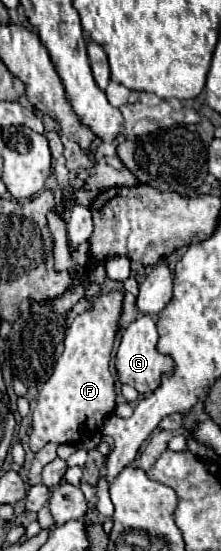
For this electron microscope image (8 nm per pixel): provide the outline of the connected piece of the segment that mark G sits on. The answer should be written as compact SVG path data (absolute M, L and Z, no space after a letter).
M149 314L139 316L121 336L117 354L115 354L115 370L117 370L117 378L121 384L129 384L133 386L137 392L141 394L149 394L153 392L159 382L161 382L161 374L163 372L171 372L173 370L173 360L169 356L163 356L155 350L157 344L157 328L155 322Z

